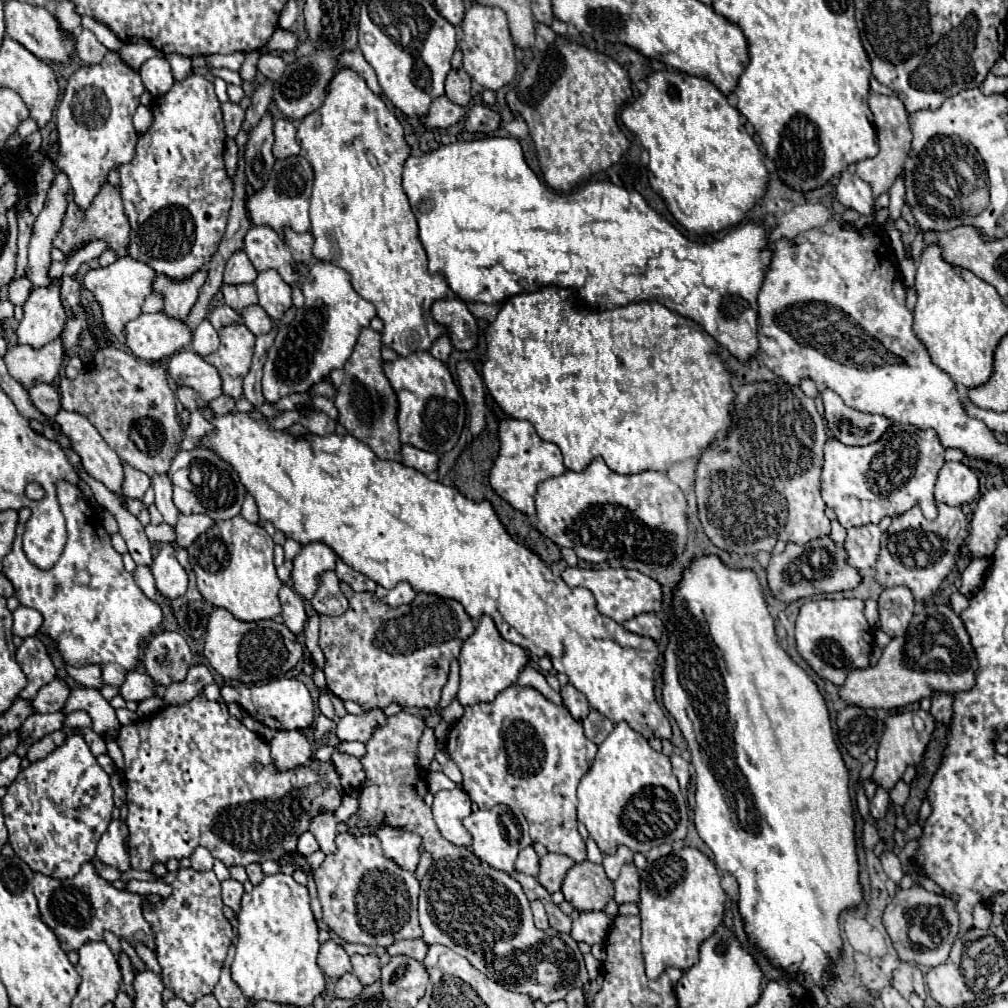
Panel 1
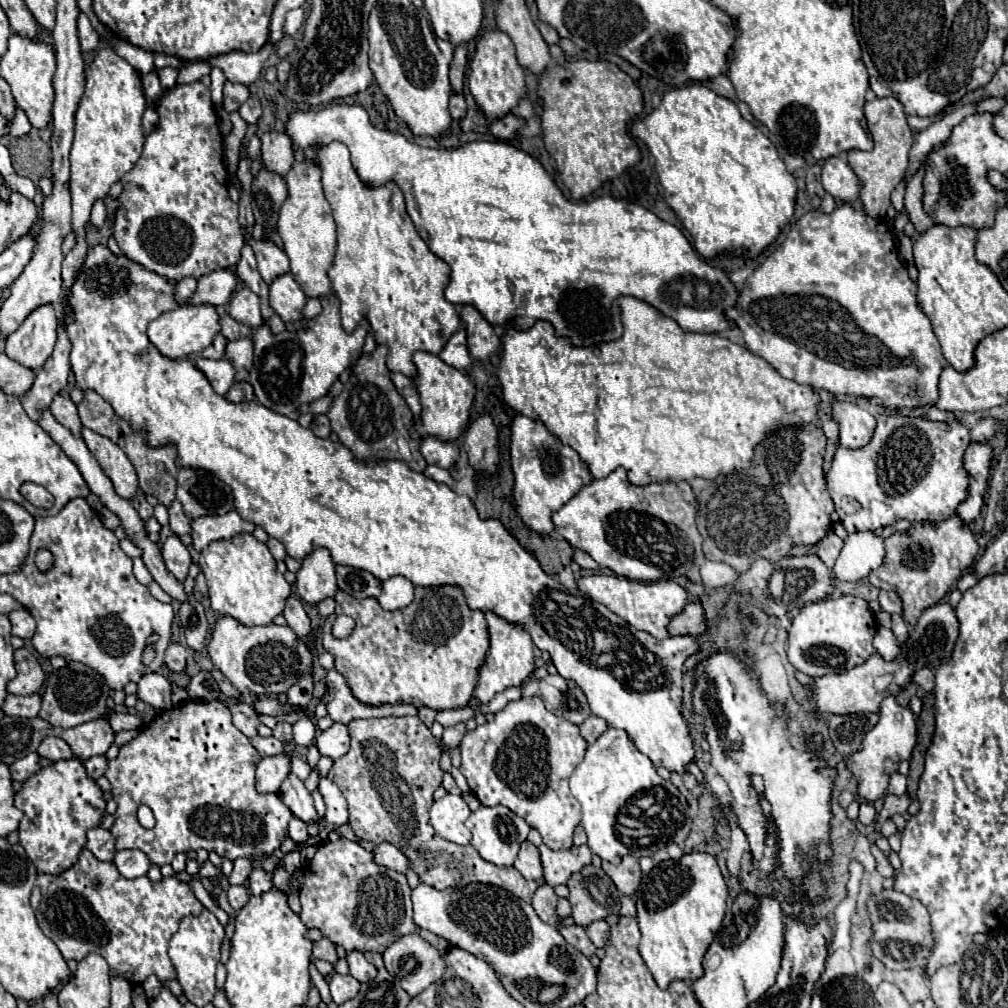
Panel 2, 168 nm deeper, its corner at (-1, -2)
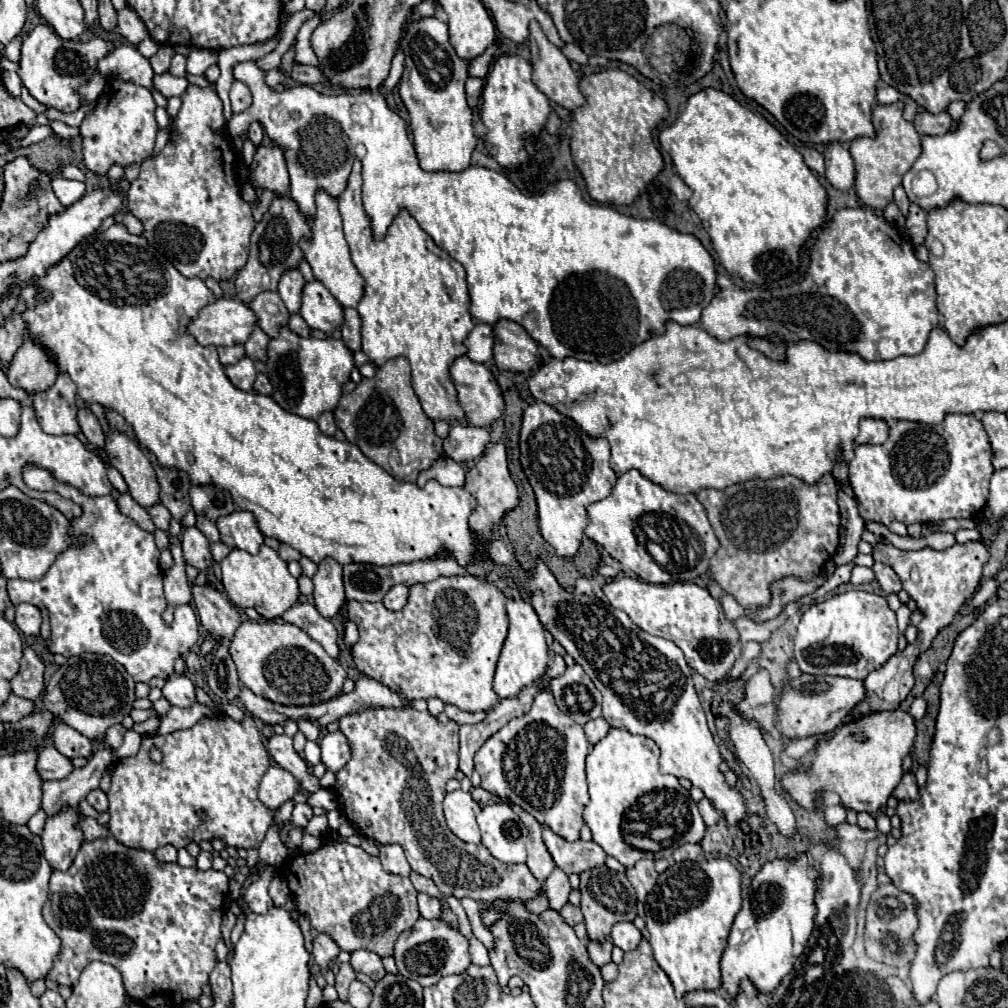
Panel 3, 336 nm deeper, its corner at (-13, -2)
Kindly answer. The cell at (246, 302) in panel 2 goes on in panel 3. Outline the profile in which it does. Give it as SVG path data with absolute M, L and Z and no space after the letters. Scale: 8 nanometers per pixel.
M260 292L250 304L252 312L256 312L256 324L272 338L278 334L278 328L288 322L288 310L284 308L278 292Z

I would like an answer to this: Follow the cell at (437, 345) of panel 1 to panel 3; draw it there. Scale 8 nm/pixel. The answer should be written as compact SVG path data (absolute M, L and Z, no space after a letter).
M478 322L474 326L474 330L468 334L468 338L464 340L464 346L468 348L468 358L472 362L480 362L486 364L488 360L492 360L492 342L494 342L494 334L492 334L492 326Z

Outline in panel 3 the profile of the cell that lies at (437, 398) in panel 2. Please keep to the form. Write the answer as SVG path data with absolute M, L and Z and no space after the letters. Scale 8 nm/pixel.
M460 356L450 364L450 378L454 382L458 404L466 410L466 424L488 428L504 412L502 392L484 364Z

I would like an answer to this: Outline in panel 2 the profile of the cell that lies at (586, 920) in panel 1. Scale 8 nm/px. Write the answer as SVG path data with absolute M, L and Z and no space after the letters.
M598 920L598 922L592 922L586 928L586 932L588 932L588 936L596 948L604 948L608 938L610 938L610 924L606 920Z

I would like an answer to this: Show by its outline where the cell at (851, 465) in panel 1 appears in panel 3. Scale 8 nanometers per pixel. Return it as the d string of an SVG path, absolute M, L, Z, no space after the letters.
M948 414L944 422L928 426L920 422L896 420L890 424L890 440L882 446L854 446L854 458L850 460L850 486L856 494L858 512L864 522L890 524L894 520L912 522L936 522L946 518L976 518L988 500L988 484L992 478L992 450L982 422L972 414Z

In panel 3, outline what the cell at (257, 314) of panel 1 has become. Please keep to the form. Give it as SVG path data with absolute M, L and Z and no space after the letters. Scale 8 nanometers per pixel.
M290 314L288 330L296 332L298 336L310 336L310 334L312 334L312 330L308 328L308 324L302 320L302 316L300 316L300 314Z

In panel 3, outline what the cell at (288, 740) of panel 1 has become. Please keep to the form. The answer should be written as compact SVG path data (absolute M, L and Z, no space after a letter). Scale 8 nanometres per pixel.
M278 764L270 766L268 772L264 774L262 782L260 782L260 790L258 790L258 796L260 800L276 810L280 808L286 800L290 800L296 792L298 792L298 784L294 780L294 776L290 772L284 772L284 768L280 768Z

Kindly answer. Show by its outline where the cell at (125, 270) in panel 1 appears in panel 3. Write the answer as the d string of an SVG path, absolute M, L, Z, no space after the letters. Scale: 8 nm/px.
M324 190L316 192L316 214L310 222L310 230L312 230L310 238L304 238L300 242L300 248L304 252L304 258L308 260L308 264L314 270L314 278L320 280L330 290L330 294L338 300L340 306L344 306L344 308L356 306L364 294L364 280L350 260L348 242L342 232L342 216L338 212L336 198L326 194Z

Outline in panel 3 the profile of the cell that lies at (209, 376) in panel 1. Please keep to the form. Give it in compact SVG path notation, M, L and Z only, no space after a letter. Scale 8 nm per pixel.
M244 356L242 360L238 360L236 364L226 366L226 376L228 380L232 380L232 384L244 392L252 390L252 384L256 380L256 368L254 368L254 360L250 360L248 356Z

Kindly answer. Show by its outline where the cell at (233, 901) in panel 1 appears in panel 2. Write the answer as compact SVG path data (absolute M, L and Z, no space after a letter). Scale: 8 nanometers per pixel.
M230 886L228 888L228 900L230 900L230 906L238 912L250 898L250 890L246 886Z

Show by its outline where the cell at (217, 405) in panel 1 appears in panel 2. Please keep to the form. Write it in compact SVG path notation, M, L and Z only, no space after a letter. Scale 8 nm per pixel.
M242 380L242 382L236 382L226 396L228 396L228 400L236 400L236 402L254 400L254 390L252 390L252 386L246 380Z

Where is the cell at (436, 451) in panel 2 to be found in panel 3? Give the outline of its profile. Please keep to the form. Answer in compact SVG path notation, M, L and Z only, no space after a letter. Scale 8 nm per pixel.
M452 424L450 434L444 438L444 454L458 464L472 462L484 452L488 442L490 442L488 428L472 428L466 424Z

